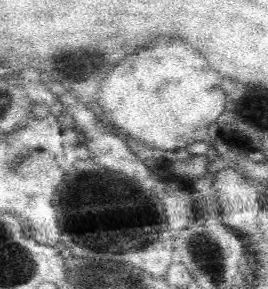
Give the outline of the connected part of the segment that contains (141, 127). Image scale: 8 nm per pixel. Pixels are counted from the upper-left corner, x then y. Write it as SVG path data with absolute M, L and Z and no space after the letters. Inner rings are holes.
M160 38L138 54L126 56L116 68L112 68L112 72L106 74L97 92L97 106L101 118L112 124L117 132L128 132L132 139L146 142L150 149L172 154L196 142L207 143L212 140L208 128L224 110L224 92L216 82L216 72L198 52L192 50L190 44L184 44L180 38Z

